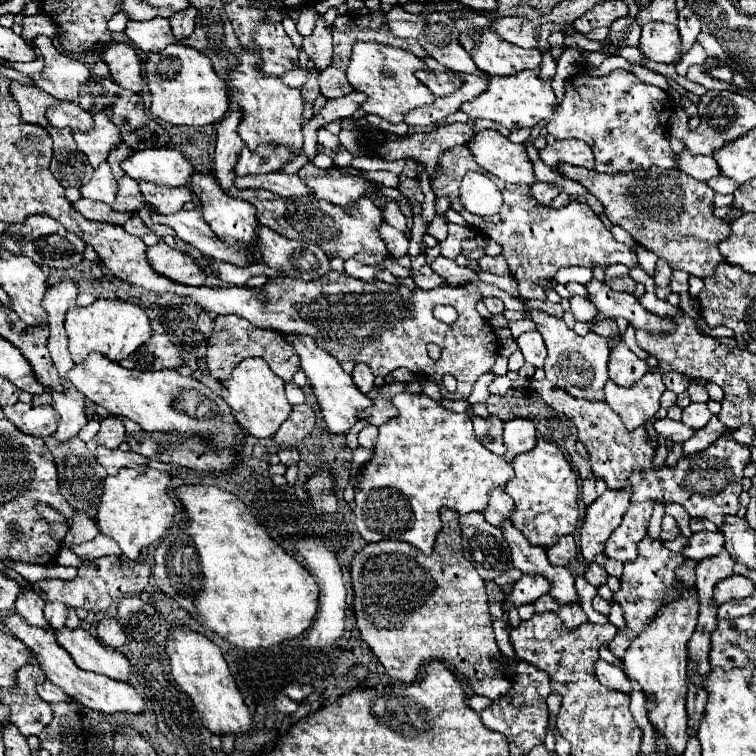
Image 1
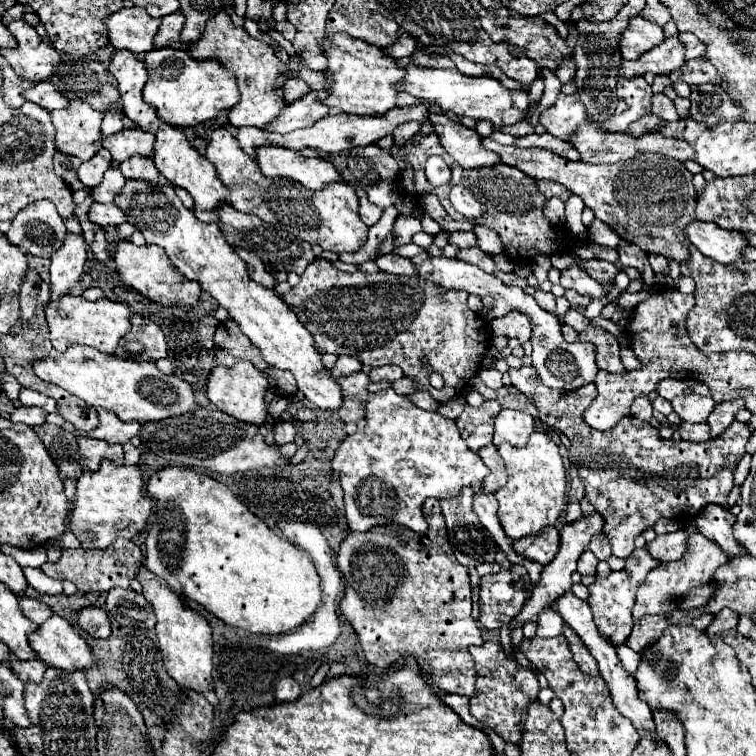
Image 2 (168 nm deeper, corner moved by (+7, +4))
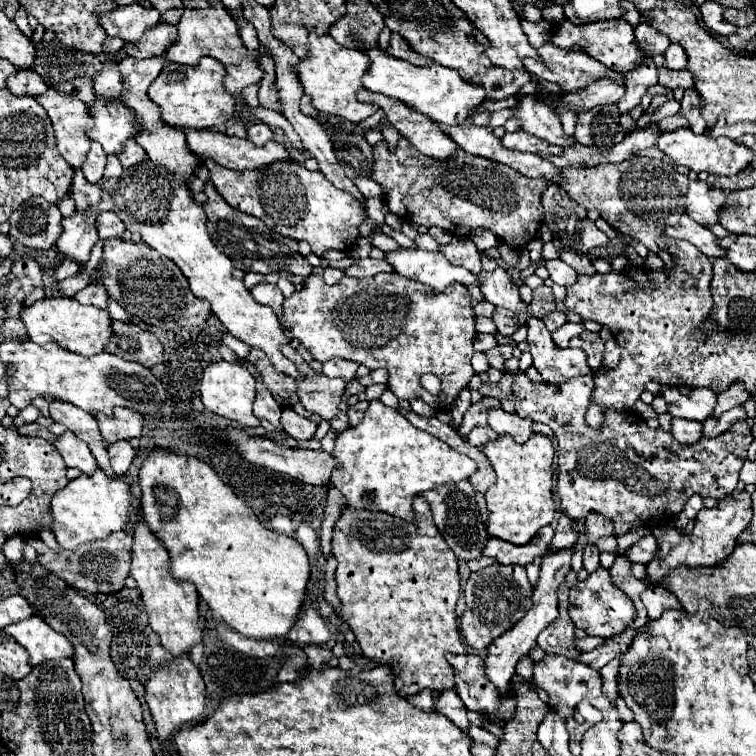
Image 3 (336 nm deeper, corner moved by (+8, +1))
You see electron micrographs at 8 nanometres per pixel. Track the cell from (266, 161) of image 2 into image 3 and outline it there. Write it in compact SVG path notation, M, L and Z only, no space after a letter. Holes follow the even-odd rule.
M184 130L186 134L186 142L188 142L188 148L200 158L200 160L206 160L206 158L212 158L214 162L218 162L220 166L226 166L230 170L256 170L256 168L262 168L262 166L268 166L272 162L292 162L290 158L290 152L284 148L284 144L272 140L264 146L254 146L250 140L240 140L240 138L232 138L232 136L226 136L222 132L212 132L212 130Z

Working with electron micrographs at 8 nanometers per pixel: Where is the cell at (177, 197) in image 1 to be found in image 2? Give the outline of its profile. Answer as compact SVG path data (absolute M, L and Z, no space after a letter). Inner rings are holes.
M129 157L129 161L123 161L119 165L119 169L125 179L143 179L143 181L153 181L161 185L167 183L167 179L153 165L151 157Z

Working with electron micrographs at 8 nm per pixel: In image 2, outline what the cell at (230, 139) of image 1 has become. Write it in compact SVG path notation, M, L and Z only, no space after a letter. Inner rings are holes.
M219 127L213 131L205 157L217 167L219 179L229 189L227 201L237 211L253 213L279 231L309 241L311 245L321 245L323 251L353 253L365 243L369 229L357 213L359 197L355 195L351 185L337 181L333 185L325 185L325 189L319 189L317 193L311 193L311 189L305 189L303 185L297 185L297 181L289 181L287 177L269 179L259 171L257 163L251 157L245 157L245 153L241 153L241 147L237 145L237 139L233 137L233 131L229 127Z

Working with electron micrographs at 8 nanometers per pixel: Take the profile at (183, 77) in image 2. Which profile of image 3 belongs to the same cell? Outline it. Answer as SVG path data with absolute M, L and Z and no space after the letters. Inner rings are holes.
M200 58L200 64L186 66L168 62L160 76L150 84L148 96L162 110L162 120L174 128L192 128L206 130L212 126L220 126L234 116L234 100L224 88L226 68L214 58Z

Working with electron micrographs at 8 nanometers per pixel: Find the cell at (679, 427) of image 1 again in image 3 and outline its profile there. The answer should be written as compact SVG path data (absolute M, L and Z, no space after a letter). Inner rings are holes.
M732 408L732 410L728 410L728 412L724 412L720 418L714 418L714 416L710 416L708 420L704 420L702 422L702 438L716 438L716 436L720 436L722 432L726 432L734 422L738 422L738 420L744 420L746 418L746 412L744 412L744 408Z

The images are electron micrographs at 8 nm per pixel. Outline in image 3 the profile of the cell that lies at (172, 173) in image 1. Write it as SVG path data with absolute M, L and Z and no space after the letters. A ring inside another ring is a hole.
M96 98L96 104L90 106L94 116L94 128L88 130L88 136L98 142L106 154L120 154L126 140L138 136L136 116L132 110L124 108L124 104L114 104Z

